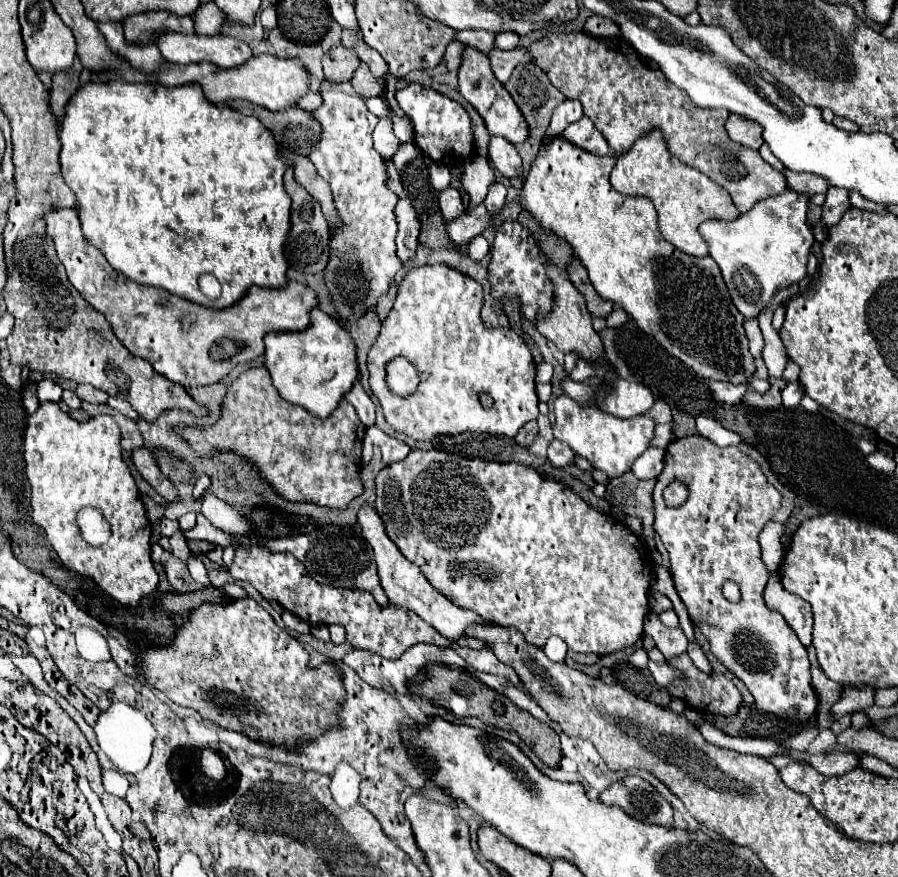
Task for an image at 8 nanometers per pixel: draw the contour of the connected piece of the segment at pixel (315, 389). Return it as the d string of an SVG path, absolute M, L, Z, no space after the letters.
M319 308L311 312L311 328L307 332L271 332L265 336L265 348L265 366L271 372L273 386L285 400L309 410L317 418L329 418L359 376L351 334Z

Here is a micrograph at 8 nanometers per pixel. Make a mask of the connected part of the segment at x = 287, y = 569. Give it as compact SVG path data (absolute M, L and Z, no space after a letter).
M251 544L249 548L235 548L235 560L229 568L229 576L233 580L249 582L263 598L277 600L285 610L301 618L303 622L311 626L329 626L329 624L341 624L345 628L345 640L353 648L371 650L387 660L399 658L407 648L423 642L423 644L435 644L441 648L453 648L467 664L471 664L479 672L495 674L507 678L513 686L519 690L523 688L523 682L519 680L517 672L511 670L511 666L505 666L497 660L497 656L491 650L473 650L467 646L461 646L459 642L447 640L443 634L435 632L425 620L419 620L415 612L401 608L397 604L389 604L389 608L375 604L373 596L363 590L341 590L333 586L317 584L307 568L287 552L271 552L263 544Z

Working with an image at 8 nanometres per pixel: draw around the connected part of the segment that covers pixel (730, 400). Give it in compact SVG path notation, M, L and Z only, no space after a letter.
M717 380L709 382L709 390L711 390L713 400L723 402L723 404L737 404L747 389L748 387L743 384L727 384L727 382L717 382Z

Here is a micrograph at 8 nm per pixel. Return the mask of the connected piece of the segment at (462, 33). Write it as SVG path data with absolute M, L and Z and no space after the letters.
M459 30L459 32L455 32L455 40L459 40L465 46L471 46L479 52L489 52L489 50L493 50L495 34L485 32L485 30Z

